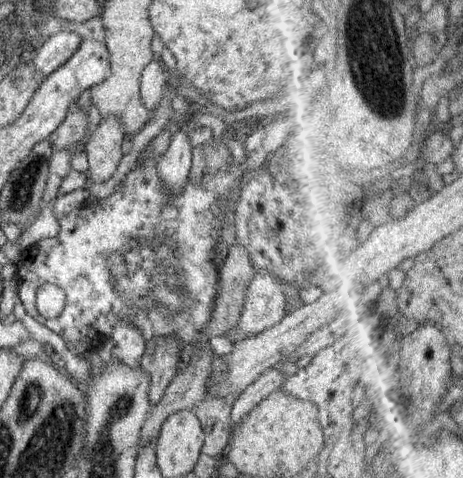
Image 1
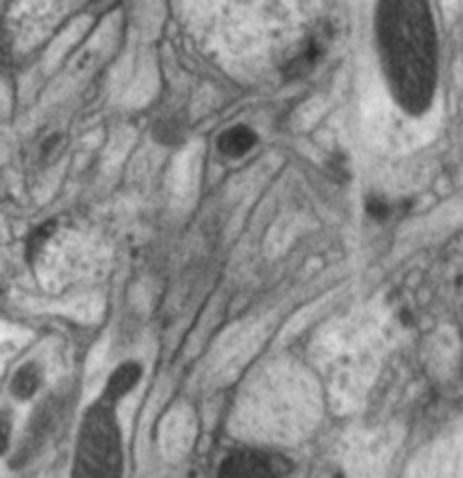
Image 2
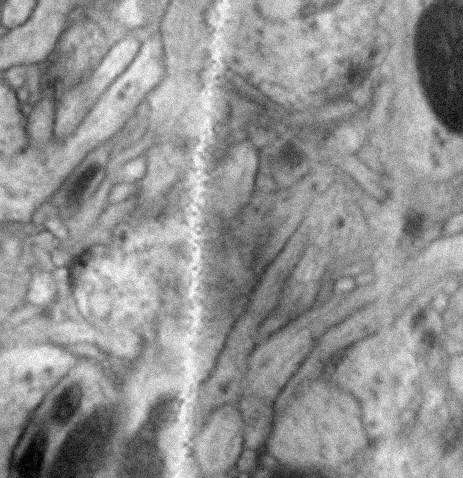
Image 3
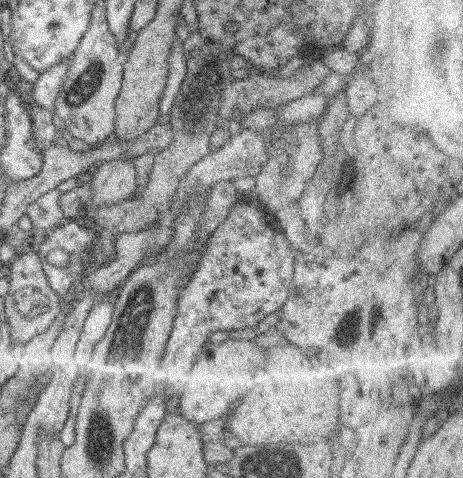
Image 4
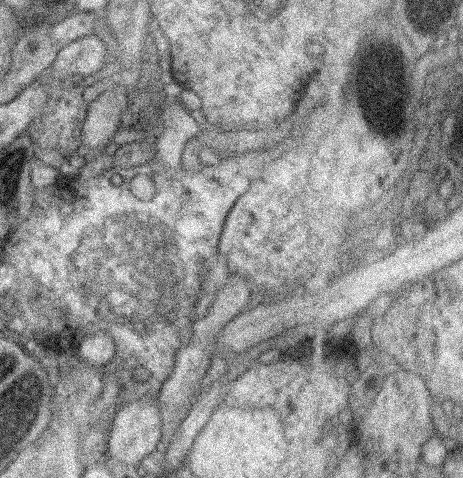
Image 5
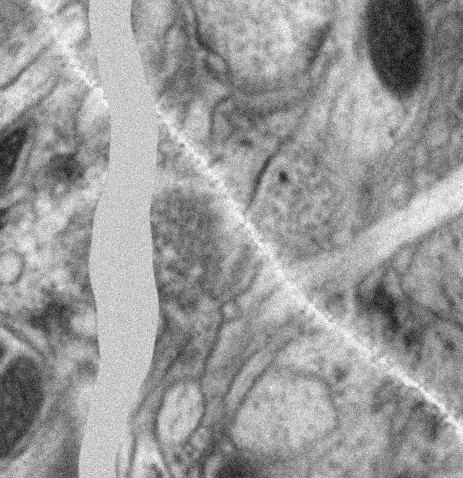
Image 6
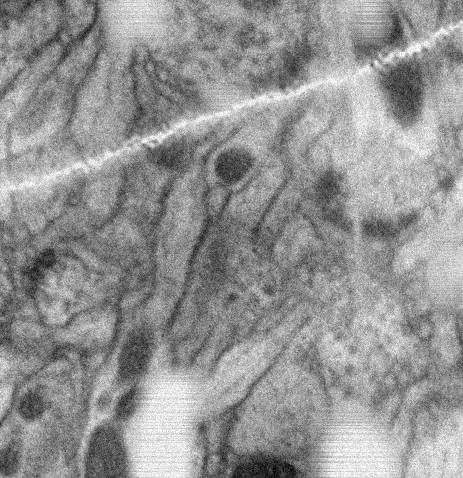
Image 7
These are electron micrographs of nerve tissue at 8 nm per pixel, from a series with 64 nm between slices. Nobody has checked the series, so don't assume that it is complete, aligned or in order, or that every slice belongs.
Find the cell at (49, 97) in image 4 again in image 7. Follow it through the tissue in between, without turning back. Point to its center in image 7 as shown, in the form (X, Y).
(15, 101)

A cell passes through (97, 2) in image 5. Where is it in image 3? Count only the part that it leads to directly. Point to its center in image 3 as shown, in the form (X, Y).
(135, 11)

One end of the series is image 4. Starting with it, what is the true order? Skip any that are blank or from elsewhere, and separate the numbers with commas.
4, 7, 2, 3, 1, 6, 5

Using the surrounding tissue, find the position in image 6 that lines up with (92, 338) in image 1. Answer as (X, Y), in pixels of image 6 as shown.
(47, 304)

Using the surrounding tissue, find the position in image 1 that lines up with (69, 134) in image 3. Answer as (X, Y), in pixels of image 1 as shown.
(13, 126)

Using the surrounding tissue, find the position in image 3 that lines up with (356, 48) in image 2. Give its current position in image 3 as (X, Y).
(397, 65)

